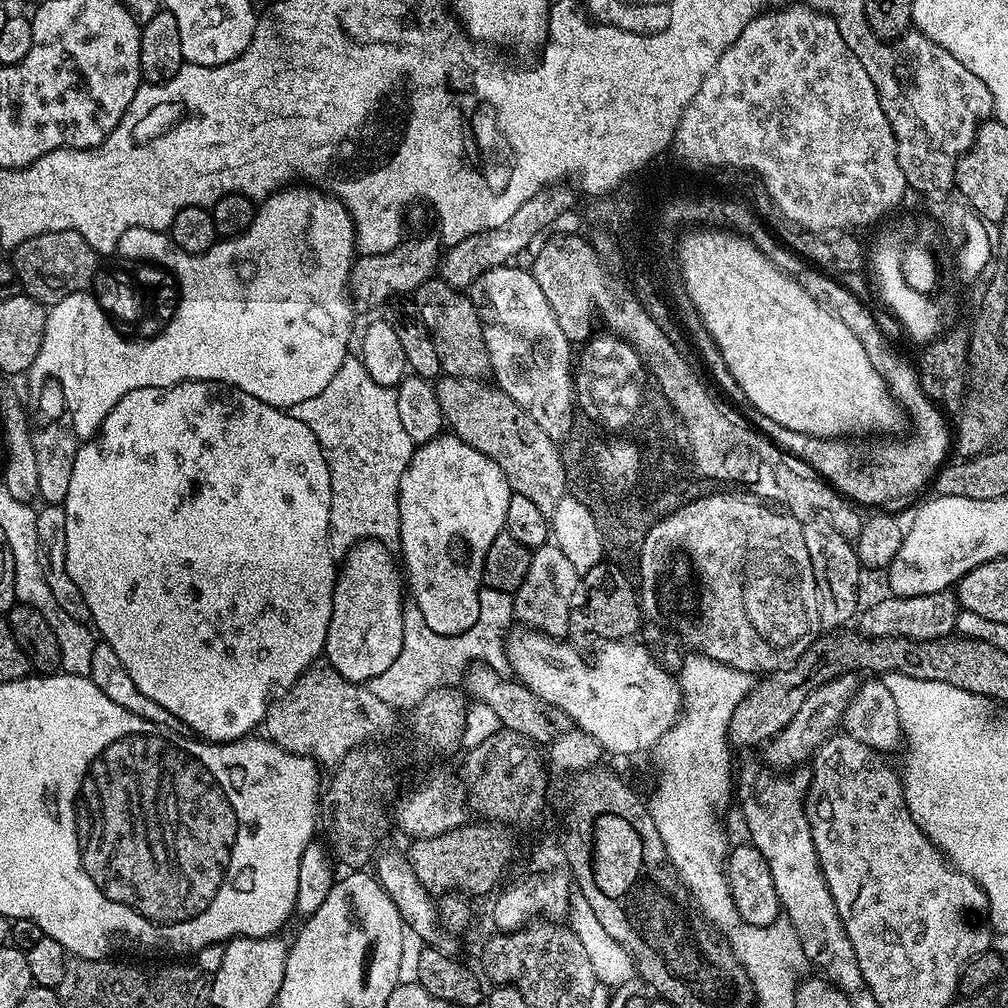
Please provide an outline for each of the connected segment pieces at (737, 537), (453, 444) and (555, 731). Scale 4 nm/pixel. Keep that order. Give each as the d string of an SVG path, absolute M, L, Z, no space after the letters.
M730 490L724 491L728 492L702 494L700 503L691 504L656 527L644 550L644 586L651 585L656 580L655 576L665 571L662 561L672 548L677 547L682 549L689 561L692 559L690 564L693 569L704 568L704 560L708 560L708 564L716 560L716 564L724 564L724 568L744 568L744 580L748 580L748 592L744 592L744 600L748 600L748 616L752 616L752 624L756 624L756 628L760 628L760 632L764 632L772 644L780 644L780 648L788 648L788 652L792 652L792 644L796 644L796 648L806 651L822 632L822 593L810 562L810 550L804 537L805 525L787 511L777 510L751 495L738 496L730 493Z
M441 434L435 440L431 440L430 443L419 445L413 451L412 463L408 465L408 469L400 479L400 539L398 548L404 551L404 564L408 567L408 580L412 583L411 599L419 603L428 624L438 634L443 636L463 636L466 630L470 630L478 622L478 614L480 613L479 596L484 579L484 559L494 542L494 538L498 538L498 534L504 531L506 510L510 506L510 498L513 494L512 487L508 485L508 480L505 478L502 469L486 454L474 450L474 446L462 442L455 434Z
M474 666L467 671L462 684L468 687L469 694L474 698L473 701L494 710L494 714L498 716L501 725L507 731L522 734L537 746L551 746L558 738L562 738L562 734L573 731L572 719L562 710L558 710L558 706L550 706L550 702L539 700L523 684L513 682L511 679L503 680L500 676L503 675L495 668Z

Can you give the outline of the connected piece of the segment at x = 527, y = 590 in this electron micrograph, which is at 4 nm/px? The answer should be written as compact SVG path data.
M549 542L532 552L530 570L522 586L517 588L512 601L512 611L515 619L521 620L523 627L528 630L543 632L545 636L564 638L569 635L570 610L580 587L580 578L574 566L570 566L570 558L556 548L555 543Z

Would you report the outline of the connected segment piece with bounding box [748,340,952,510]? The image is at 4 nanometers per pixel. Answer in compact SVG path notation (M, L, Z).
M890 340L883 344L879 355L883 360L880 373L887 382L888 392L907 414L909 425L910 422L912 424L911 438L880 438L877 439L880 440L877 444L863 448L860 445L863 443L849 442L844 438L827 440L821 436L790 430L790 426L781 426L779 422L774 422L774 418L766 418L766 414L757 408L748 408L748 424L760 435L777 444L783 451L807 462L824 481L853 505L873 504L873 509L876 510L887 507L886 504L906 500L916 495L927 483L929 485L947 461L948 452L951 453L952 450L949 421L939 405L923 390L917 367L894 351Z

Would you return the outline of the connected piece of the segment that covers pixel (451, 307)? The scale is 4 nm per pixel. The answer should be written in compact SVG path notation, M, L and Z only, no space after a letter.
M433 278L420 287L414 299L416 308L420 311L419 323L428 325L434 350L438 350L441 373L469 382L483 381L484 375L487 377L491 373L492 359L486 350L486 338L482 334L484 323L472 304L471 295L465 294L461 289L452 288L441 278Z

